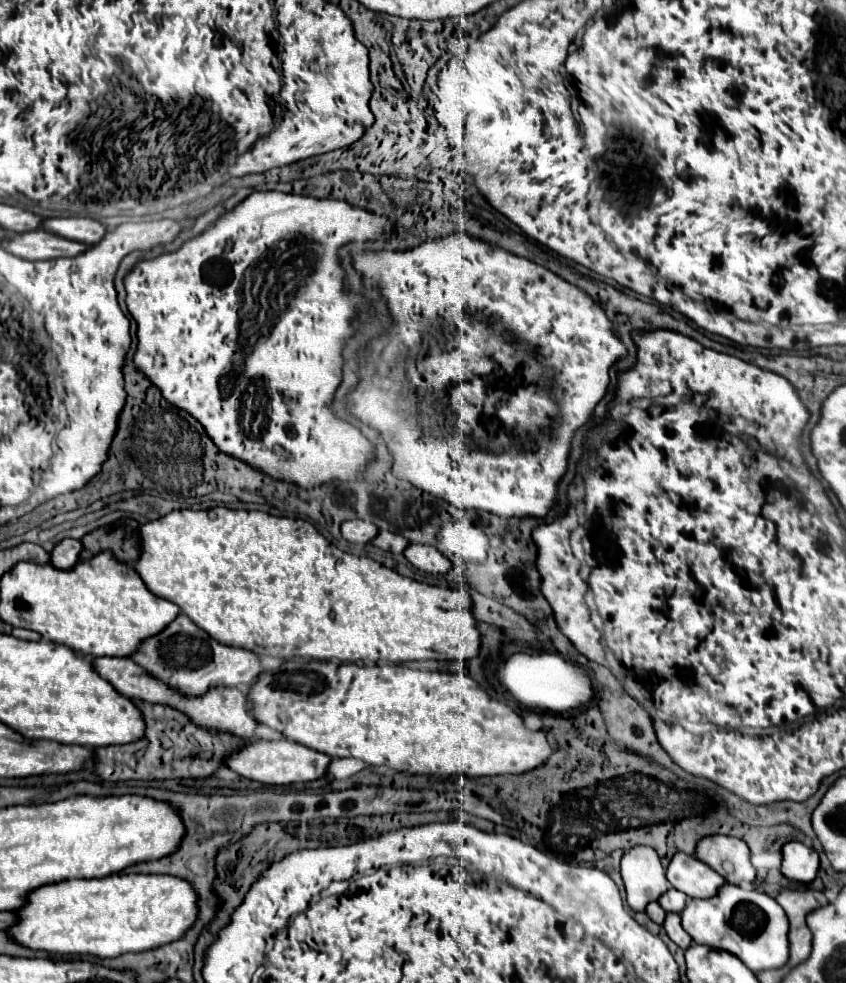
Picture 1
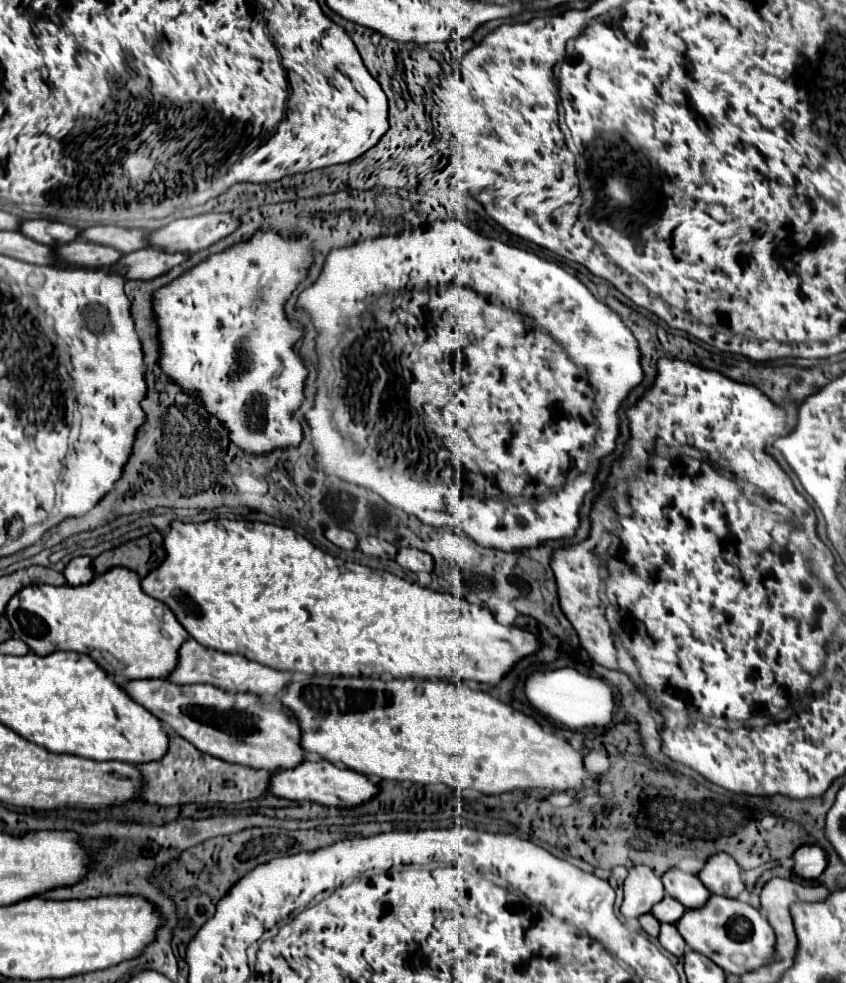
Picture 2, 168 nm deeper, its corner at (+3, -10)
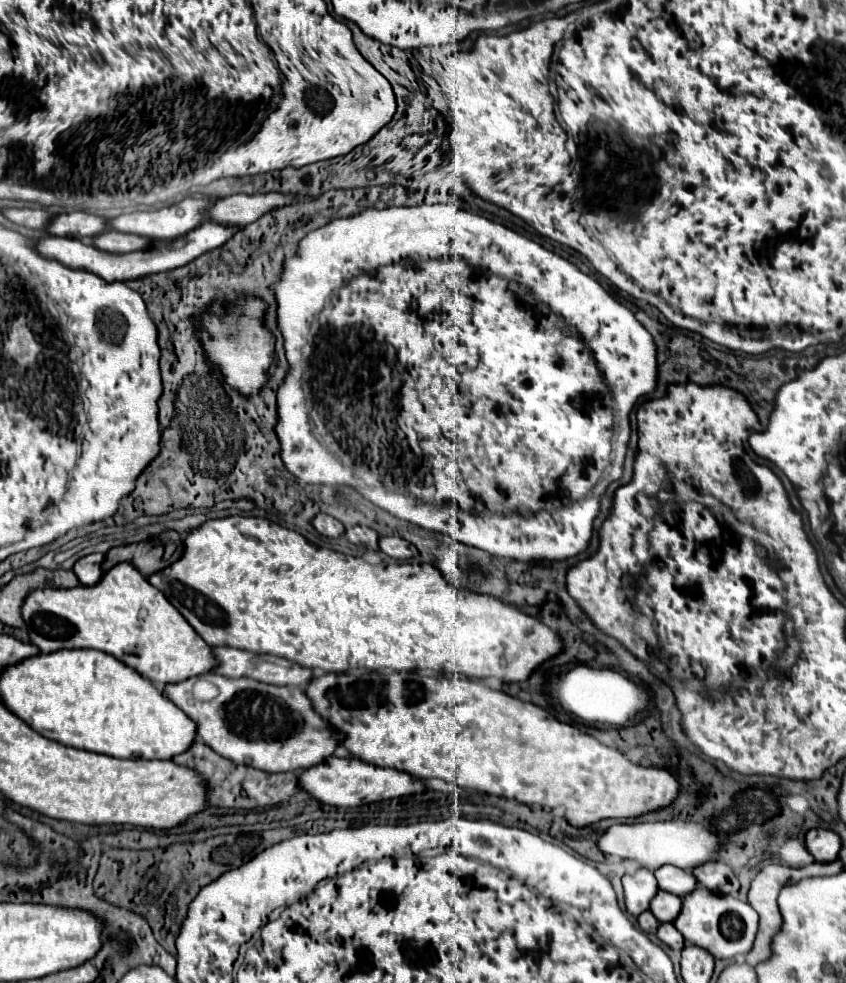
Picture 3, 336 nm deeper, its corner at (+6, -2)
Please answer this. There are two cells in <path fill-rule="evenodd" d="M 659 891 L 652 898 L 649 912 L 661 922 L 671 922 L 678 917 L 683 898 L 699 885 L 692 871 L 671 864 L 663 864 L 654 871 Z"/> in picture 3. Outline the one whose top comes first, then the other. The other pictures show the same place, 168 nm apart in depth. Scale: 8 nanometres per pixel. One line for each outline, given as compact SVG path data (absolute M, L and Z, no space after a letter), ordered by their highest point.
M663 864L654 871L659 889L683 899L699 885L692 871L671 864Z
M659 889L656 896L651 900L649 912L654 914L654 917L659 920L659 923L673 923L682 908L682 902L683 899L680 899L679 896Z

